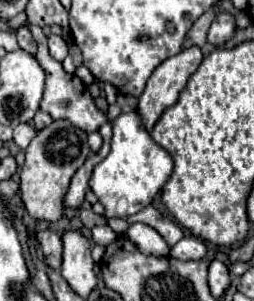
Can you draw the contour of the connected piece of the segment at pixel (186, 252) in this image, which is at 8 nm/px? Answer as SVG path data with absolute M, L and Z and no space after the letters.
M187 236L171 248L171 256L177 260L201 260L205 254L207 254L207 246L203 244L203 240L195 236Z

